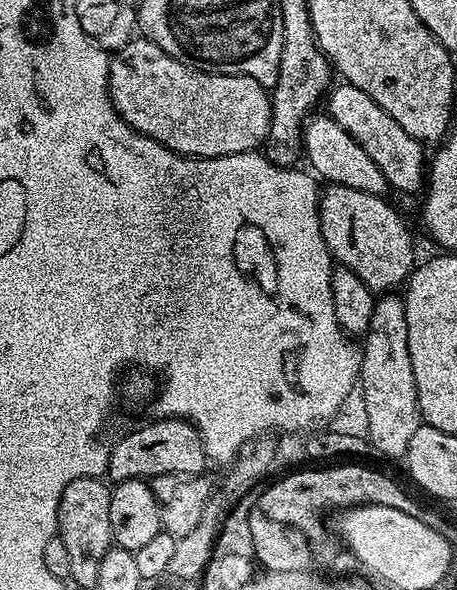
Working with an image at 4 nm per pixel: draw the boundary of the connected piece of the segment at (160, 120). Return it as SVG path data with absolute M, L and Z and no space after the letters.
M132 38L112 53L109 61L109 97L113 109L123 118L123 122L147 138L155 138L155 142L173 152L190 158L230 156L260 149L266 143L273 117L270 93L259 82L255 82L255 78L198 72L171 58L159 50L159 46L144 38Z

